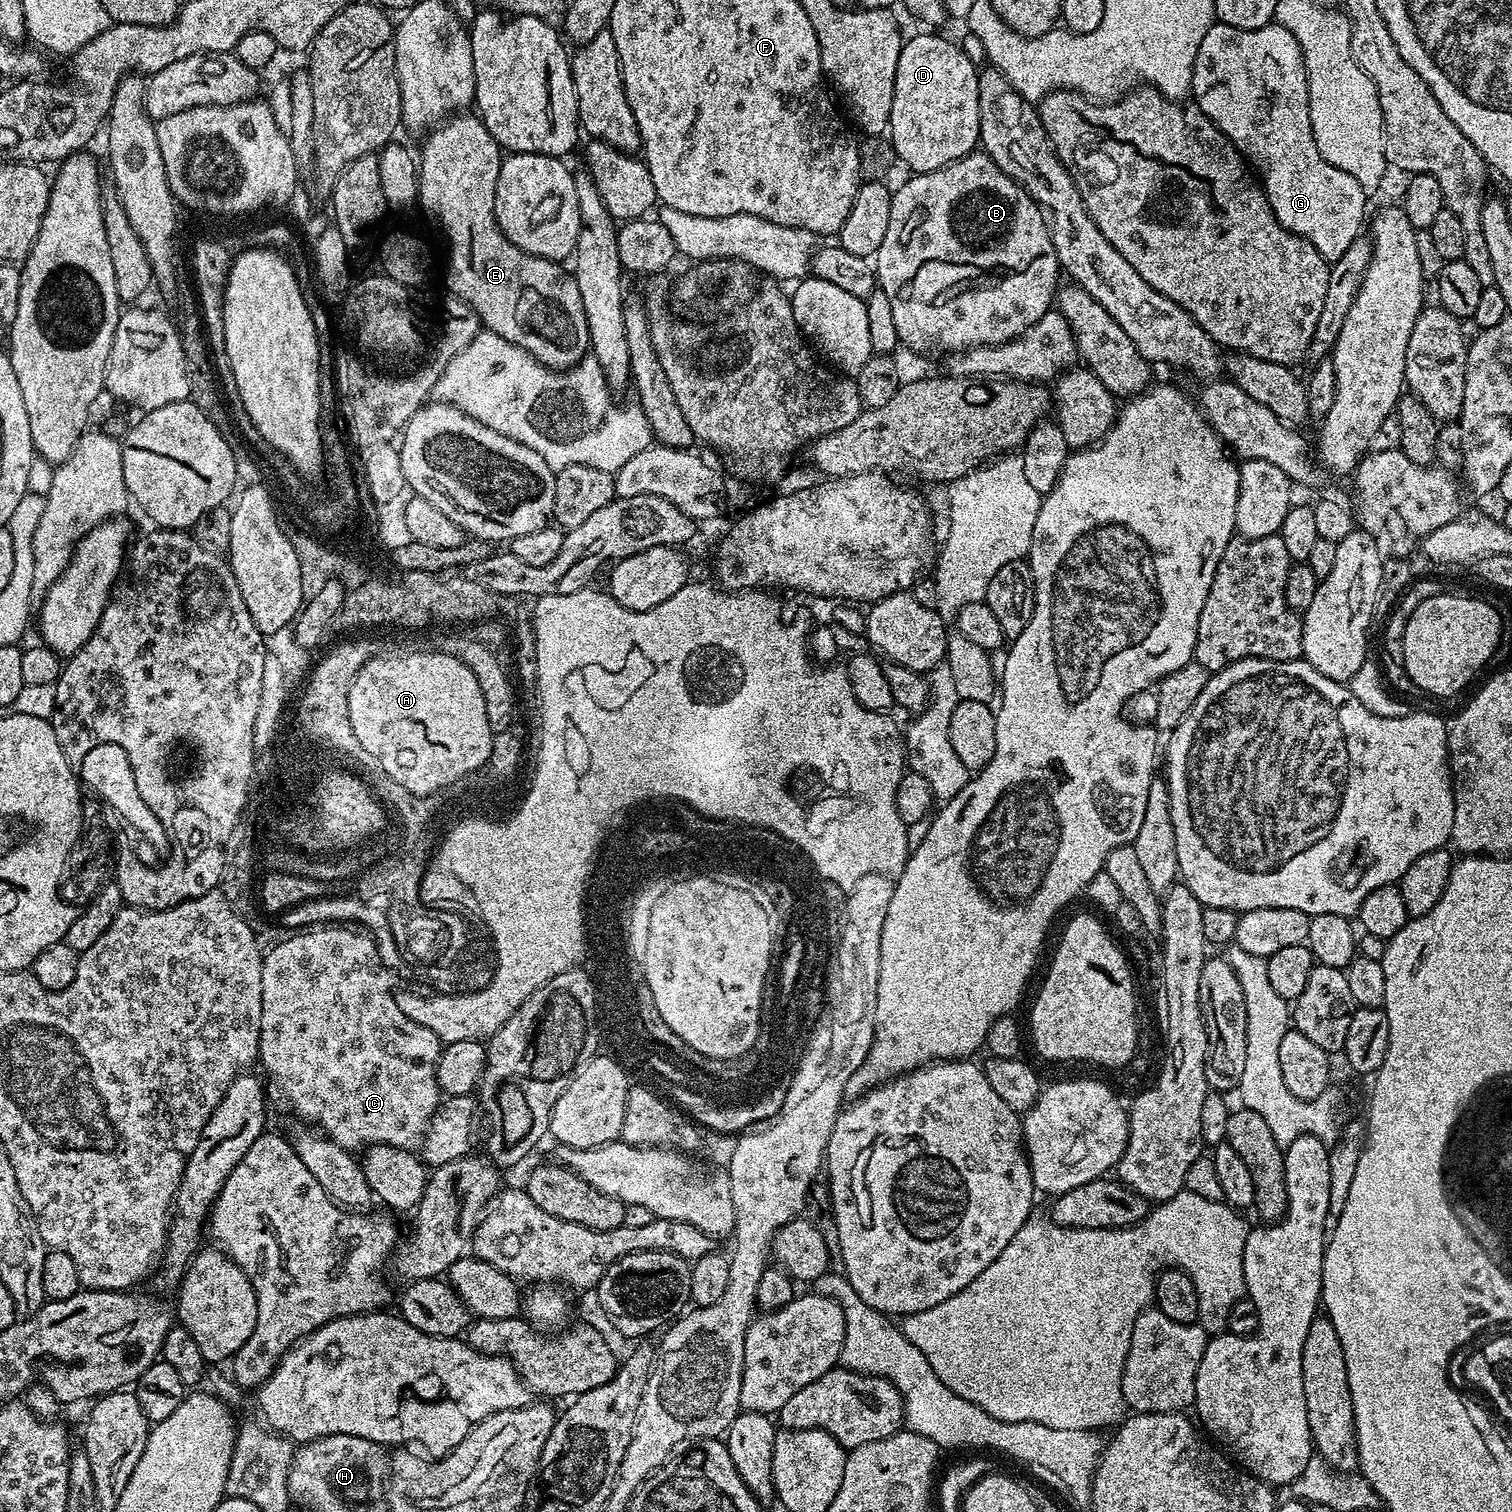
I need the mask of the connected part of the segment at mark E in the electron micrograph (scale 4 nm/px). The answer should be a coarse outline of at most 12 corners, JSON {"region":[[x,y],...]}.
{"region":[[479,115],[423,137],[447,291],[547,368],[590,352],[576,277],[502,234]]}

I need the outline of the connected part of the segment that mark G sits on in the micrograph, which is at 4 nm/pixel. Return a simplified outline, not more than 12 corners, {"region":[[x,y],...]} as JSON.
{"region":[[1214,22],[1190,92],[1325,260],[1366,189],[1318,154],[1298,38]]}

